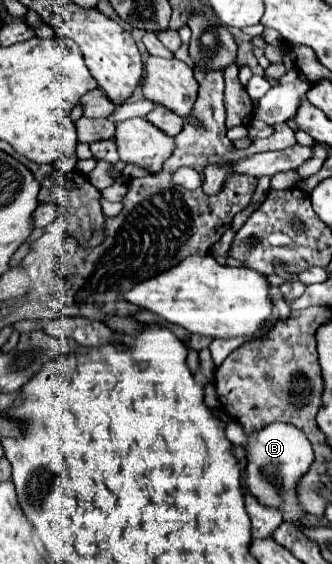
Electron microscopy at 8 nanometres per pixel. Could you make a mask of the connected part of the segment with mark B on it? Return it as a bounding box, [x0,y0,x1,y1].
[226,422,314,524]

